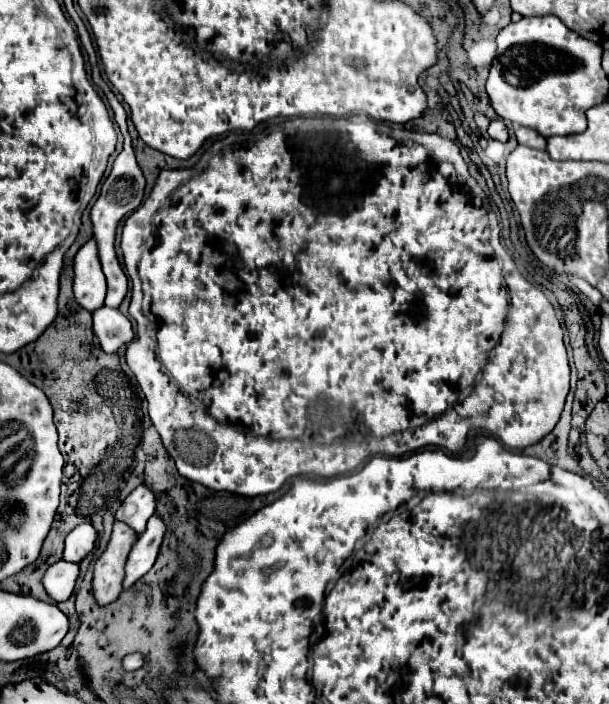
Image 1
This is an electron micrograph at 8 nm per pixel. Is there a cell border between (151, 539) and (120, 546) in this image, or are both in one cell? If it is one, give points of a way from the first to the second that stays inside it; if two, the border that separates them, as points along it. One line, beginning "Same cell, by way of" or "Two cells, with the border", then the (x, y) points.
Two cells, with the border (122, 590), (124, 566), (138, 536)

